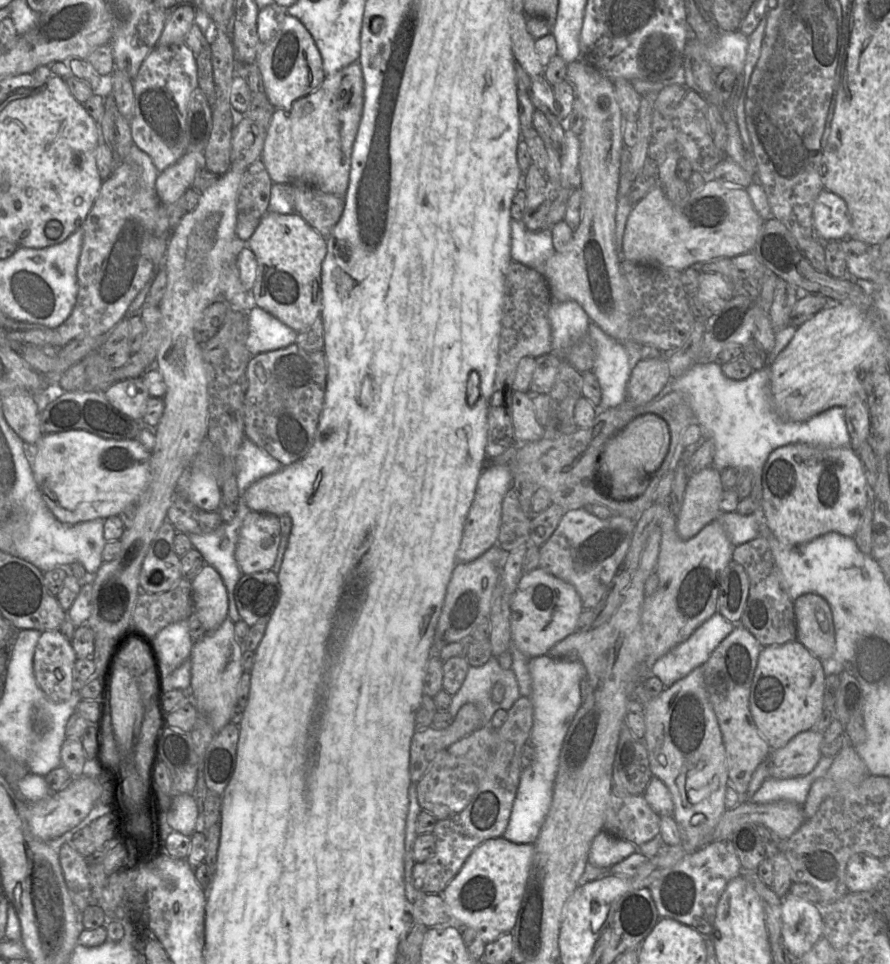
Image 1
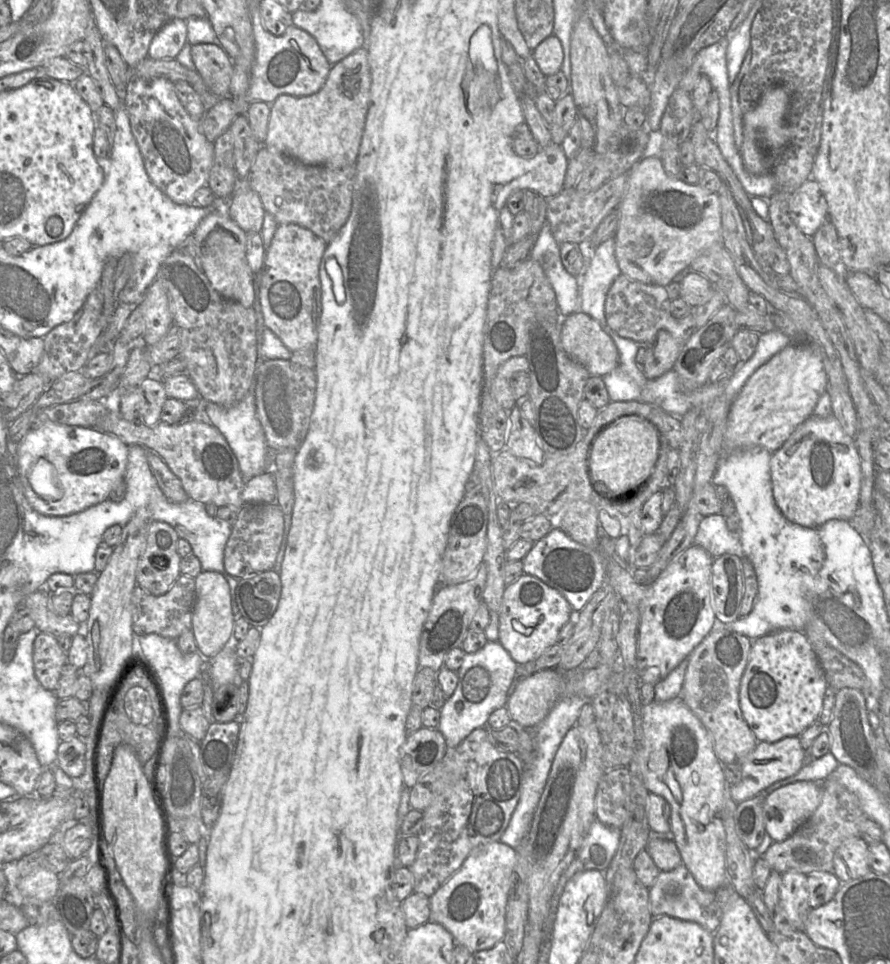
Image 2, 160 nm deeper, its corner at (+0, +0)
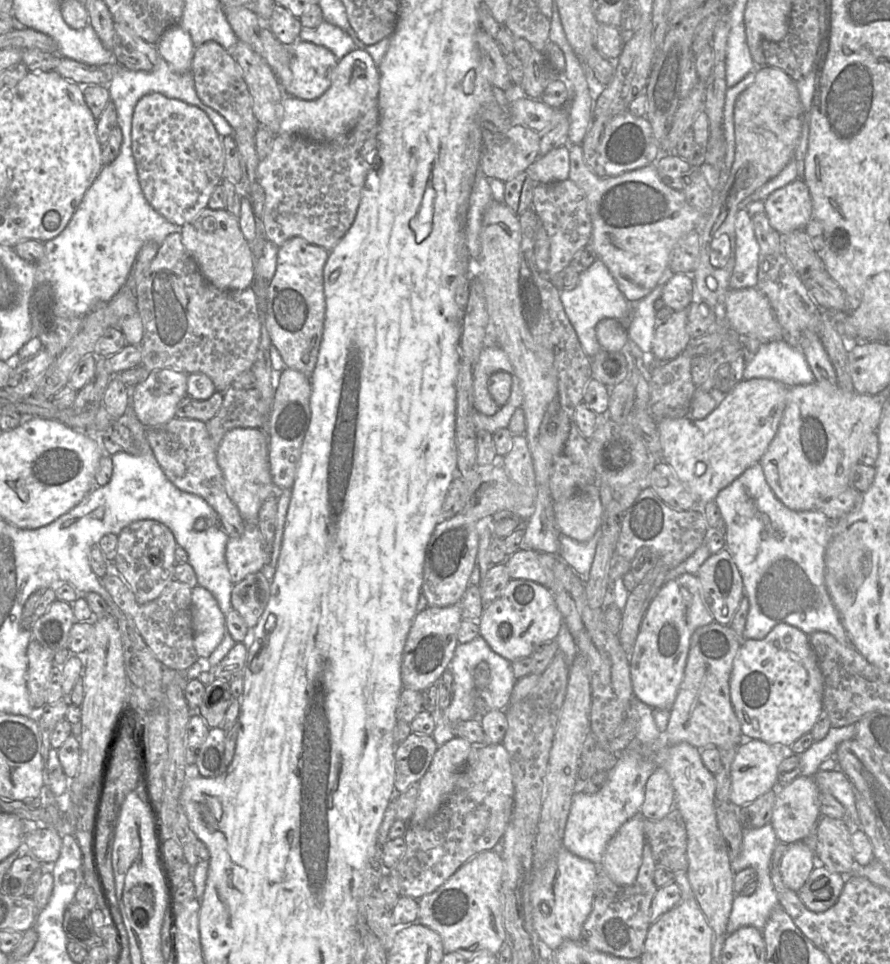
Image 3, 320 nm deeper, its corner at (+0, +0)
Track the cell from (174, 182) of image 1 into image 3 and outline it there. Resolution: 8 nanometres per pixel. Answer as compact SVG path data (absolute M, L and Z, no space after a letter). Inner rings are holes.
M297 40L288 45L292 83L286 96L303 100L315 100L331 86L338 65L336 56L326 47Z

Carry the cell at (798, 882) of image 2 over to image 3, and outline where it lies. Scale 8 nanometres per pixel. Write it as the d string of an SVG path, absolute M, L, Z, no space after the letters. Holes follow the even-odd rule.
M805 842L788 844L779 863L782 881L786 887L798 892L817 865L815 852Z

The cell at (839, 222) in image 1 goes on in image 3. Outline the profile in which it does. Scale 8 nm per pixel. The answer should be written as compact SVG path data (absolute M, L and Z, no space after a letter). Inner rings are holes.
M800 178L772 192L764 208L770 225L781 235L804 229L813 218L810 192Z

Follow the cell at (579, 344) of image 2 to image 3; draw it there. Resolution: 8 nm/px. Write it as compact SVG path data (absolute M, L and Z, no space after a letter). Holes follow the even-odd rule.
M743 379L705 419L665 418L658 423L663 462L672 467L700 504L715 501L722 489L760 461L777 433L788 389L771 379Z

